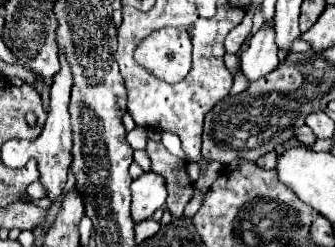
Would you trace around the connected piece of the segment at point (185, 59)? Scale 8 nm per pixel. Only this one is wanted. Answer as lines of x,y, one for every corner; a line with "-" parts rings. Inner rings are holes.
161,28
141,42
135,58
165,82
181,82
191,70
191,40
185,30

